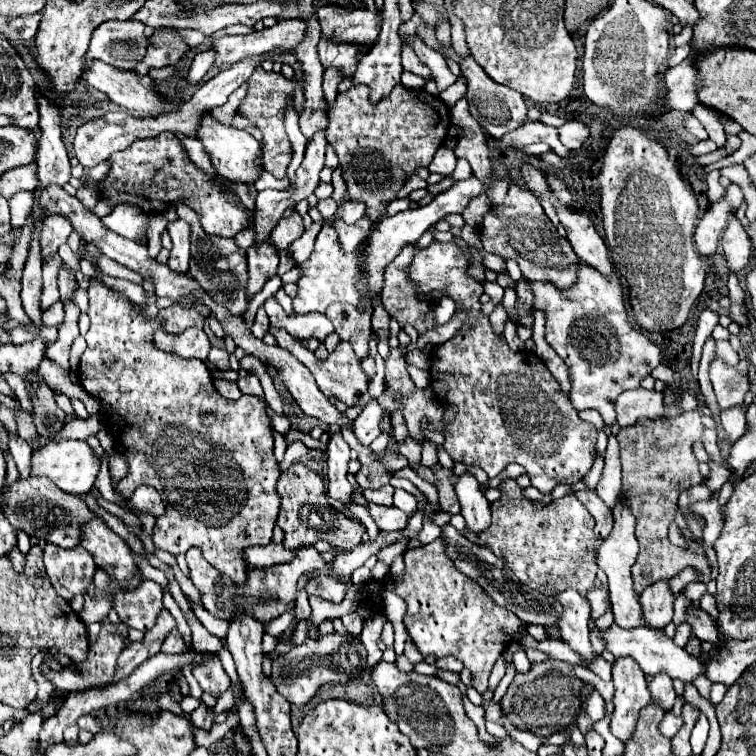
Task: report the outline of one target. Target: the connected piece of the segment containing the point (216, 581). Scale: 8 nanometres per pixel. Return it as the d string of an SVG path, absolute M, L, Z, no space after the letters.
M195 547L189 549L185 557L187 557L187 565L189 565L189 577L201 595L201 603L213 617L231 621L231 619L235 619L237 613L243 613L243 615L255 617L263 625L277 619L279 615L283 615L285 611L289 611L295 605L295 591L297 591L295 585L303 573L327 567L327 563L321 559L321 555L315 547L299 547L295 551L293 561L281 563L275 567L267 567L267 569L251 567L248 571L247 581L243 585L235 585L235 583L231 583L231 579L227 579L219 571L215 571L215 567L211 567L203 559L199 549L195 549Z

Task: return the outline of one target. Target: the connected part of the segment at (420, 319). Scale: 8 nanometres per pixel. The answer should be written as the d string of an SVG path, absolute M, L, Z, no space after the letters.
M405 245L401 253L385 269L385 287L381 293L383 307L401 325L411 323L417 333L425 333L435 327L433 303L417 301L417 287L407 279L407 267L417 253L415 245Z

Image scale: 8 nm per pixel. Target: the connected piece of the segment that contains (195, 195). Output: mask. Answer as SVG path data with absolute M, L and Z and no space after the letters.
M157 135L151 139L139 139L125 151L111 155L109 173L97 183L99 197L115 209L121 203L139 207L143 213L161 213L161 203L185 203L201 221L203 231L219 237L235 237L239 231L251 227L249 211L239 203L233 205L225 199L227 187L219 183L219 177L203 173L185 153L175 135Z

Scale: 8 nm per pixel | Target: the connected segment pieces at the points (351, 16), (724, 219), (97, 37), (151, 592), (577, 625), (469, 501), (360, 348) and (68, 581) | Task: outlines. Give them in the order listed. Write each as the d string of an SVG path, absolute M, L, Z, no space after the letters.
M319 7L317 9L321 31L333 35L335 39L363 43L373 41L379 35L381 17L371 11L343 11L339 7Z
M729 185L725 191L727 191L727 197L719 203L709 205L709 209L699 219L697 229L695 229L697 251L705 257L711 257L717 253L717 243L723 235L723 229L727 227L733 211L739 209L739 205L745 201L743 193L737 185Z
M107 21L101 23L95 31L93 31L93 39L89 45L89 51L85 53L85 67L91 67L93 61L103 61L119 71L131 71L145 55L147 49L147 39L143 35L145 25L139 21Z
M143 581L135 591L119 591L113 599L113 609L127 627L147 631L161 613L161 587L153 581Z
M575 589L557 593L555 601L561 603L563 607L563 615L559 617L561 639L567 641L567 645L585 659L595 657L593 647L589 643L589 617L591 617L589 601Z
M463 473L459 475L459 483L455 485L459 503L461 503L461 515L465 517L465 525L471 533L479 535L489 529L491 525L491 511L489 501L479 491L479 483L473 475Z
M333 303L327 307L325 315L331 319L341 341L351 343L359 361L369 357L369 337L371 337L371 315L373 309L355 309L345 303Z
M47 543L43 551L51 585L65 601L71 601L75 595L83 593L93 581L97 565L83 547L63 549L53 543Z

